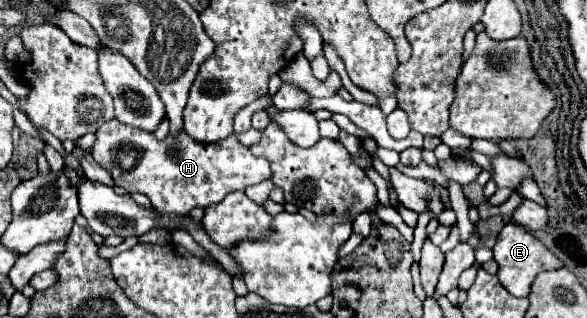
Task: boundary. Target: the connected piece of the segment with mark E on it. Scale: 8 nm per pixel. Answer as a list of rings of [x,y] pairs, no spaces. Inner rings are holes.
[[[507,224],[503,226],[499,238],[497,238],[497,244],[493,248],[493,254],[495,254],[495,260],[499,264],[499,282],[507,288],[509,294],[517,296],[517,298],[523,298],[531,292],[531,284],[535,282],[537,274],[543,272],[543,270],[559,270],[563,266],[563,262],[547,250],[545,244],[541,244],[529,230],[517,226],[517,224]]]

